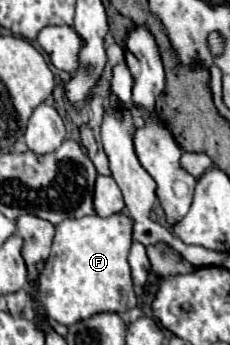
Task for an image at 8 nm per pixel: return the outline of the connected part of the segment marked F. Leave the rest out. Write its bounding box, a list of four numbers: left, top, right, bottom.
[40,214,134,326]

